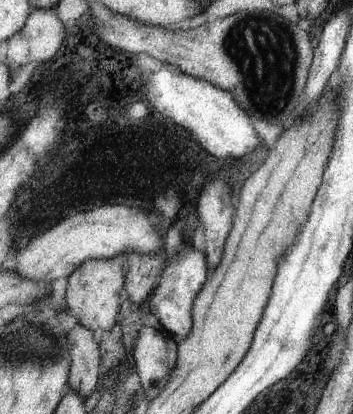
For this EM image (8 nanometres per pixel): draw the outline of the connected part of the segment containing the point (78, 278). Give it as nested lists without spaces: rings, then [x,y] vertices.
[[[124,256],[109,259],[88,259],[81,262],[70,277],[65,294],[66,306],[77,318],[77,322],[93,331],[96,328],[110,330],[116,326],[118,306],[120,306],[120,292],[124,290]]]

